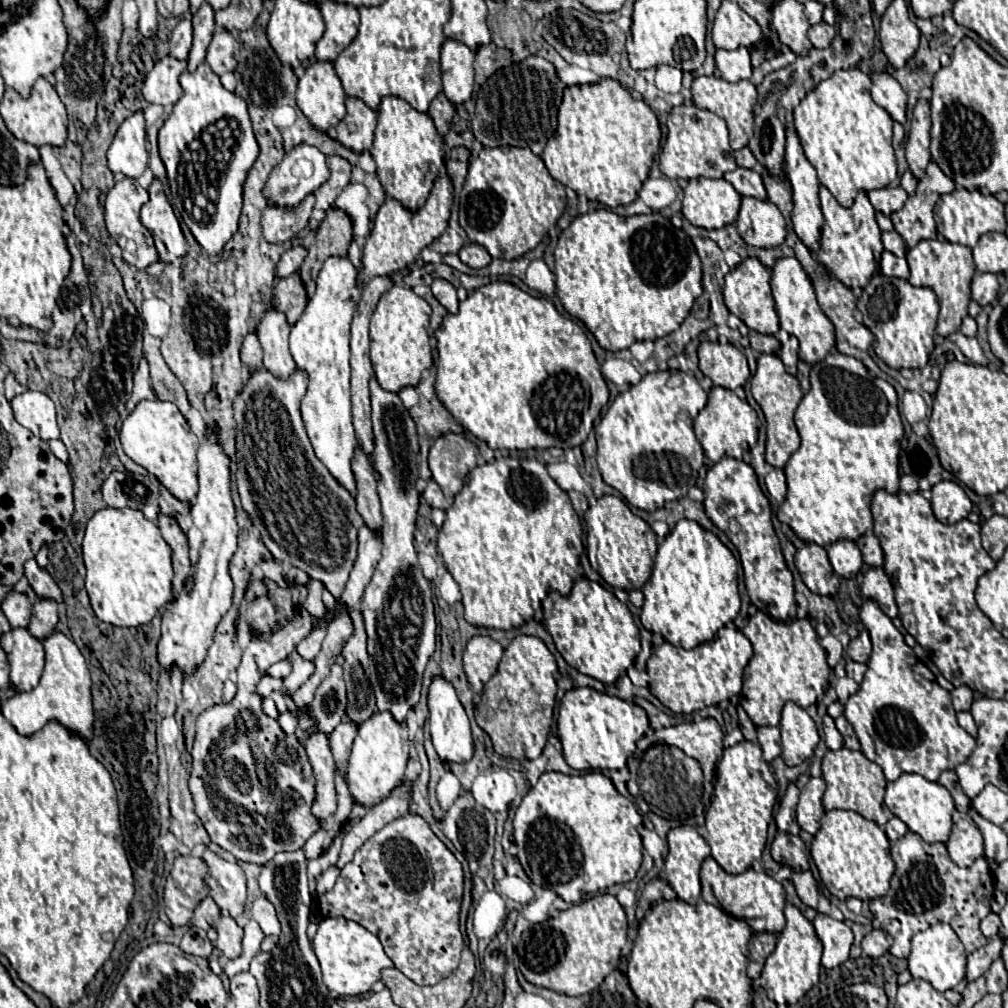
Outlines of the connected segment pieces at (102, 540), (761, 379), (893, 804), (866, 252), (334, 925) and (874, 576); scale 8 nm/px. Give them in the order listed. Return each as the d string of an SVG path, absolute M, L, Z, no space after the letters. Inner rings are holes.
M102 508L86 526L82 556L86 564L86 592L92 608L102 622L114 626L148 624L158 610L172 598L170 546L158 526L132 508Z
M762 354L758 358L758 368L756 374L750 380L750 390L754 400L760 404L764 416L766 416L766 460L774 466L774 468L784 468L788 458L798 450L800 446L800 436L798 430L794 426L794 412L802 400L802 388L798 384L798 380L786 372L782 360L776 354Z
M904 772L898 780L888 782L884 802L894 816L898 816L912 832L920 834L926 842L946 842L948 840L950 828L952 828L954 800L942 784L928 782L924 776L914 774L914 772L910 774Z
M820 186L820 206L824 214L824 228L822 228L822 246L816 252L818 262L832 274L838 276L848 288L864 288L872 274L878 268L880 254L884 252L882 240L880 240L880 228L876 224L876 210L872 208L868 196L864 190L858 192L854 204L850 208L844 208L838 204L838 200L830 194L826 186Z
M340 916L324 918L318 924L318 932L312 940L312 946L322 968L324 984L335 997L353 997L368 992L370 986L380 980L380 970L394 966L392 960L386 956L380 940L372 932Z
M882 566L870 568L866 572L862 596L876 600L886 616L890 616L890 618L898 616L898 606L896 606L896 600L894 600L894 586L892 586L892 582L890 582L890 578L884 572Z

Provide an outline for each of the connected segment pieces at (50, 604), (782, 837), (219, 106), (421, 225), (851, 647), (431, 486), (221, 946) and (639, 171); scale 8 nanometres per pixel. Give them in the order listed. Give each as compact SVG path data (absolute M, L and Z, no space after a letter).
M36 598L32 608L32 620L28 624L28 630L38 640L44 640L58 622L58 604L52 598Z
M776 832L770 852L772 852L772 858L780 862L782 866L808 870L808 854L806 854L806 846L800 836Z
M200 64L196 72L184 72L180 86L184 94L158 132L160 158L168 170L172 204L202 250L208 256L216 256L238 230L242 186L260 148L252 132L246 102L228 92L208 64Z
M442 172L436 178L426 204L420 210L408 210L398 200L388 196L376 214L374 228L364 246L360 282L364 276L386 276L386 274L394 274L398 270L406 270L416 260L420 250L430 246L432 240L440 236L448 226L452 198L454 198L452 190L454 190L452 178L446 172Z
M862 630L854 640L850 640L846 652L854 662L866 662L870 658L870 650L872 650L870 636L866 630Z
M428 480L428 486L422 493L424 500L432 506L432 508L440 508L440 510L446 510L450 508L450 500L442 494L442 490L438 488L438 484L434 480Z
M224 914L216 926L218 940L216 948L224 954L226 960L234 960L240 956L240 940L242 940L242 928L236 924L236 920L228 914Z
M602 78L594 84L568 86L556 122L558 126L542 152L552 178L610 208L632 204L660 148L660 126L650 106L632 98L620 82Z

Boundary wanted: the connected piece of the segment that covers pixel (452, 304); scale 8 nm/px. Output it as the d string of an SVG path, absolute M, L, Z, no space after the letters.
M436 278L430 286L432 294L436 296L436 299L452 314L458 312L458 298L456 298L456 288L448 282L448 280L442 280L442 278Z

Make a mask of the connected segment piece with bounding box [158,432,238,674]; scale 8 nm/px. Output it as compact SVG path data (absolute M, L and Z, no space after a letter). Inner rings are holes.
M208 432L202 446L198 448L198 496L190 504L192 526L188 530L190 546L190 572L180 596L166 606L162 616L162 638L158 642L160 670L166 666L178 666L184 674L194 672L206 656L206 648L214 636L214 628L220 618L232 606L234 584L228 574L228 562L236 552L236 512L230 496L228 456L222 452L214 432Z

